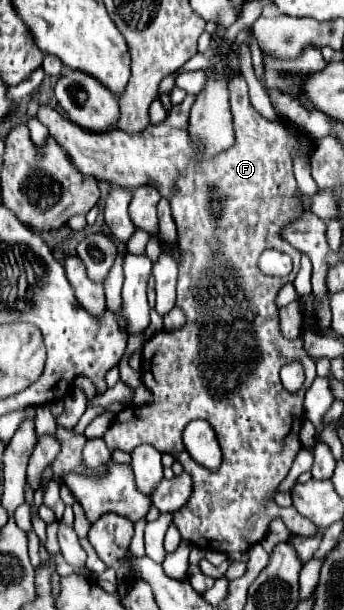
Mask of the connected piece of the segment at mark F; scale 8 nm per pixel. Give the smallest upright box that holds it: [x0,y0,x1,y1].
[39,77,317,553]

